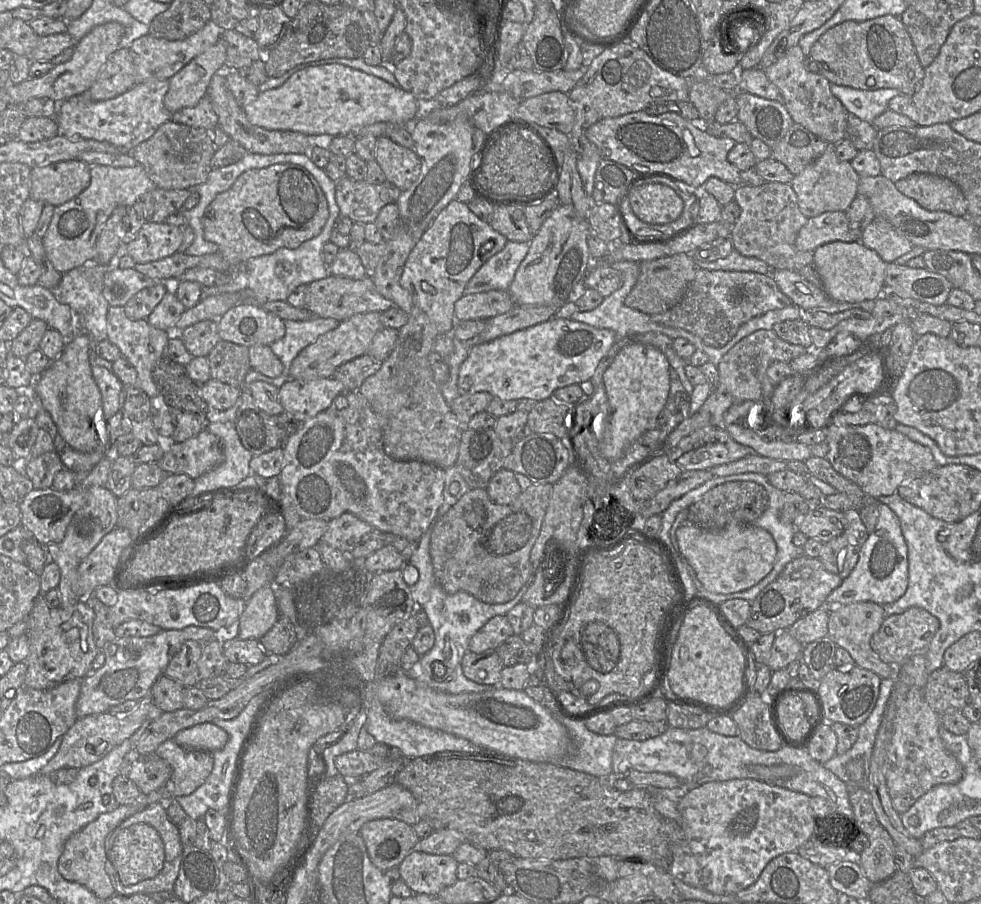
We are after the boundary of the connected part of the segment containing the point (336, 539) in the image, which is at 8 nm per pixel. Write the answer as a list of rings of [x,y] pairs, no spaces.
[[[347,512],[328,522],[322,541],[343,553],[351,554],[361,538],[372,530],[369,523]]]

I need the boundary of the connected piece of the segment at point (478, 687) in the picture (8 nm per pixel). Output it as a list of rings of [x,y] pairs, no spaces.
[[[430,530],[417,542],[417,548],[401,569],[405,582],[409,585],[416,605],[427,614],[429,624],[435,632],[433,647],[421,655],[419,660],[406,672],[411,678],[426,684],[440,692],[460,694],[467,692],[487,691],[497,686],[478,684],[469,680],[463,673],[461,661],[468,651],[471,637],[491,618],[506,615],[516,604],[522,601],[528,584],[523,586],[517,595],[503,604],[486,604],[465,591],[447,594],[434,575],[430,555]]]

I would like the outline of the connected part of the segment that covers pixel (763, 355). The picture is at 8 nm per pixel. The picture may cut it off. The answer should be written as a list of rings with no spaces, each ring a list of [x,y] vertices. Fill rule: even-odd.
[[[758,330],[737,342],[717,364],[718,381],[722,389],[726,389],[735,402],[747,400],[763,400],[764,376],[768,367],[776,361],[789,363],[793,359],[803,355],[807,349],[801,345],[790,344],[779,338],[773,330]]]

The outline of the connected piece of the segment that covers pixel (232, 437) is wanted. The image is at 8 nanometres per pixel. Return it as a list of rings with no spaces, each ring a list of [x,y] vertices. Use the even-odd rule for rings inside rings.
[[[233,422],[208,423],[207,430],[218,437],[224,461],[214,470],[194,480],[190,496],[235,487],[247,477],[255,475],[249,465],[254,456],[242,445]]]

